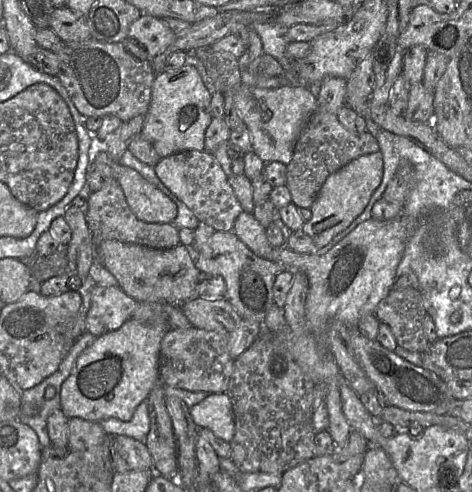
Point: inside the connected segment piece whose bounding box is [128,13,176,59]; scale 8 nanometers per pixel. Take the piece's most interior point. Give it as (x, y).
(153, 33)

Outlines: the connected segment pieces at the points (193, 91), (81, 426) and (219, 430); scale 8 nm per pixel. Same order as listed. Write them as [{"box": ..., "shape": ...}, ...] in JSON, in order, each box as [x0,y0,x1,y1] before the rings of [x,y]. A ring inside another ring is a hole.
[{"box":[140,65,212,158],"shape":[[[191,65],[155,74],[149,108],[140,135],[152,144],[160,158],[185,150],[204,150],[205,131],[212,120],[211,91]]]},{"box":[68,417,108,451],"shape":[[[79,417],[69,418],[68,450],[86,451],[100,445],[108,437],[100,422],[92,422]]]},{"box":[190,393,235,442],"shape":[[[211,393],[190,409],[199,428],[208,428],[219,438],[231,442],[235,434],[232,402],[225,393]]]}]

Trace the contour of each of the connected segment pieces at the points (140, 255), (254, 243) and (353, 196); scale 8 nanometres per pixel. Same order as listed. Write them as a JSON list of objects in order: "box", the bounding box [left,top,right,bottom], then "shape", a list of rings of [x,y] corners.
[{"box":[97,240,200,304],"shape":[[[105,240],[97,245],[97,259],[114,275],[118,281],[118,286],[138,302],[182,304],[198,296],[196,279],[200,271],[195,265],[194,253],[190,247],[181,243],[172,248],[158,249],[118,240]]]},{"box":[232,210,273,259],"shape":[[[244,210],[236,217],[232,231],[257,256],[267,259],[273,247],[269,244],[266,229],[252,212]]]},{"box":[301,151,383,252],"shape":[[[380,151],[351,160],[330,174],[312,206],[311,218],[301,230],[313,240],[320,252],[326,252],[334,236],[346,229],[364,210],[372,193],[378,187],[383,173],[383,157]]]}]

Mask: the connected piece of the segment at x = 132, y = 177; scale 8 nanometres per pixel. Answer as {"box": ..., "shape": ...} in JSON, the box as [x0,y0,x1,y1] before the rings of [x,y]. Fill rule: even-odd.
{"box":[94,147,177,223],"shape":[[[98,147],[94,162],[104,179],[117,180],[127,204],[135,216],[149,223],[172,223],[177,205],[139,172],[114,161],[103,147]]]}

